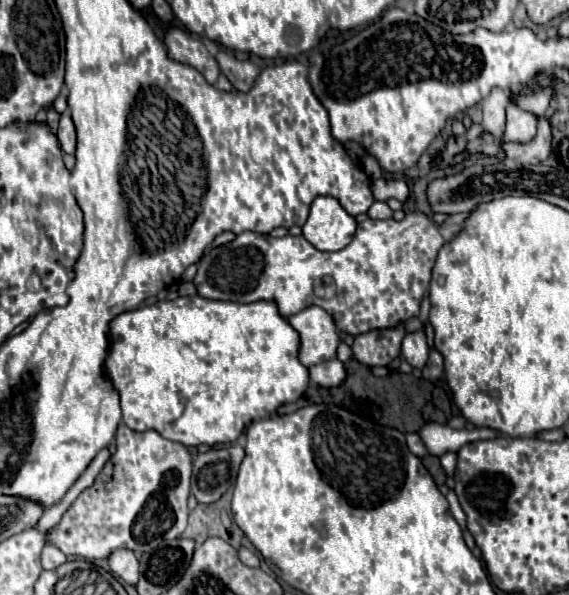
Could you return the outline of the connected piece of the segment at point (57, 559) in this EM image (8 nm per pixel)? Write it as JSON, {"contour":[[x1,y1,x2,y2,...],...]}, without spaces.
{"contour":[[44,546,42,550,42,568,44,570,54,570,64,562,66,562,64,552,60,552,56,546]]}

